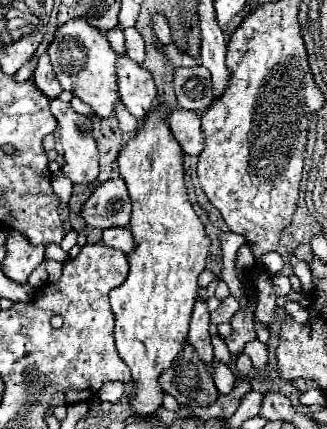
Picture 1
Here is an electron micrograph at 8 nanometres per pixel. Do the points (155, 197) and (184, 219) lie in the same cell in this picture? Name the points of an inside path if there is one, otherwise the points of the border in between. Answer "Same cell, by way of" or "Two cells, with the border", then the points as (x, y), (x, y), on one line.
Same cell, by way of (169, 209)

